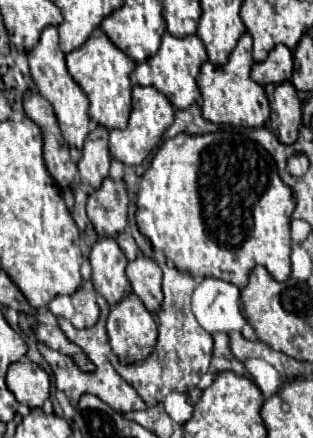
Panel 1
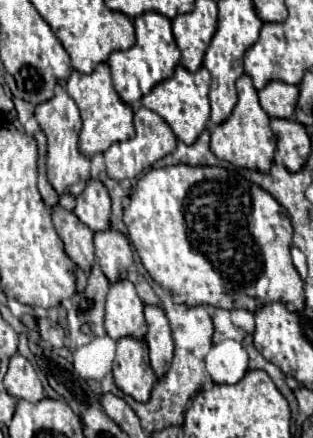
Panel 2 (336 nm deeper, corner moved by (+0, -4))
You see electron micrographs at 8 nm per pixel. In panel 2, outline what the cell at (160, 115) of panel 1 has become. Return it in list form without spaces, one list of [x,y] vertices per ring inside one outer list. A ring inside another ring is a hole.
[[[140,107],[134,113],[134,127],[136,127],[136,137],[126,141],[126,143],[114,143],[106,153],[104,153],[104,161],[106,161],[106,171],[110,179],[116,181],[124,181],[124,179],[134,179],[142,173],[146,173],[156,161],[160,161],[162,157],[166,157],[168,153],[172,153],[172,149],[176,149],[176,135],[172,133],[172,129],[168,127],[168,123],[152,113],[146,107]]]

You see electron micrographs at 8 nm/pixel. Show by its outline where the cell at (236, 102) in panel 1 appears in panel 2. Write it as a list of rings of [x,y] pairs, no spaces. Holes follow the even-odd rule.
[[[242,75],[236,81],[236,89],[238,89],[238,103],[236,103],[232,115],[224,123],[220,123],[212,129],[212,141],[210,141],[212,153],[218,159],[232,163],[234,167],[256,169],[260,173],[268,173],[268,169],[272,167],[272,161],[274,161],[274,151],[276,151],[276,135],[270,129],[270,119],[264,113],[264,109],[260,107],[258,93],[248,75]]]

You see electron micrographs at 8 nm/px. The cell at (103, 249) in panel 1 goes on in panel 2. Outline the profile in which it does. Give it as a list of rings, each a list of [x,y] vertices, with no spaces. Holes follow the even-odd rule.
[[[118,281],[110,285],[106,299],[106,333],[114,341],[122,337],[144,339],[148,333],[144,321],[144,303],[130,281]]]

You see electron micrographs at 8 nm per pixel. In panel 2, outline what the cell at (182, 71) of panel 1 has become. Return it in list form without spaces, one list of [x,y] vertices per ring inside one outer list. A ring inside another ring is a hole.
[[[180,65],[180,67],[176,67],[176,71],[170,79],[158,83],[148,95],[142,97],[142,105],[146,109],[154,111],[156,115],[160,115],[182,143],[192,145],[196,141],[196,137],[204,131],[204,127],[210,119],[208,89],[210,89],[210,73],[206,67],[198,69],[196,73],[190,73],[188,69],[184,69]]]

